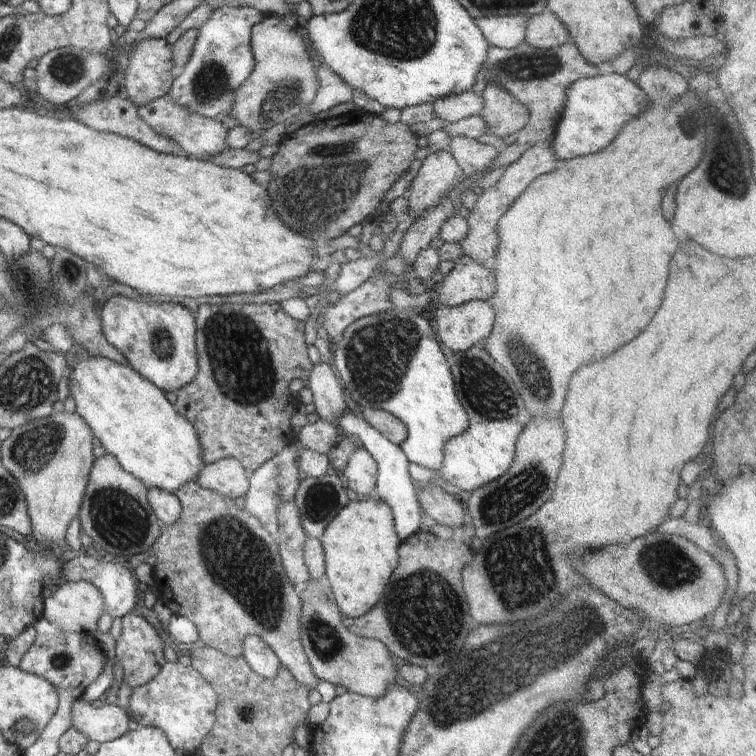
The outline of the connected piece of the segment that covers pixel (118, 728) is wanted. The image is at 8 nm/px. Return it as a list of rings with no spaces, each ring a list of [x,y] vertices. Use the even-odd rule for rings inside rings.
[[[78,698],[72,704],[72,726],[78,728],[78,732],[82,732],[90,741],[96,741],[100,744],[106,743],[120,738],[129,732],[129,717],[126,710],[114,704],[104,702],[101,706],[92,706],[90,702],[86,702],[84,698]]]

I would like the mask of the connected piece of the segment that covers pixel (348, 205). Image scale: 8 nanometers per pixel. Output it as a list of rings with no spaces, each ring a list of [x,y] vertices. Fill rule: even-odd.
[[[379,116],[366,120],[346,120],[331,117],[317,119],[313,123],[301,125],[296,132],[285,135],[281,141],[281,151],[272,156],[268,170],[272,172],[272,181],[265,186],[272,206],[292,232],[312,238],[323,249],[332,239],[348,233],[355,224],[362,224],[378,212],[388,190],[397,180],[406,174],[416,159],[419,135],[413,134],[405,123],[389,124]]]

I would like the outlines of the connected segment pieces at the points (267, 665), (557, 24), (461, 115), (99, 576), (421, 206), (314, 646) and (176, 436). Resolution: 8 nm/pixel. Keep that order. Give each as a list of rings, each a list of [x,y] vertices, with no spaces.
[[[248,635],[243,641],[243,654],[256,674],[271,679],[279,673],[281,662],[276,653],[258,635]]]
[[[544,6],[540,14],[528,17],[525,42],[540,49],[558,48],[571,42],[571,37],[562,20]]]
[[[473,89],[466,90],[456,96],[446,98],[436,103],[436,116],[446,122],[457,121],[479,115],[484,108],[484,98],[479,96]]]
[[[88,555],[68,560],[61,568],[63,581],[85,581],[92,584],[102,594],[105,616],[122,618],[133,612],[138,603],[138,580],[125,568],[121,560],[94,558]]]
[[[448,150],[430,152],[423,159],[422,166],[406,194],[410,205],[408,213],[417,218],[422,216],[424,210],[428,211],[428,208],[438,204],[438,200],[446,198],[462,176],[460,166]]]
[[[310,579],[301,601],[301,643],[315,676],[365,697],[381,697],[388,683],[395,681],[398,674],[393,666],[396,660],[385,644],[378,639],[359,637],[348,630],[328,581]]]
[[[73,351],[68,368],[72,368],[70,396],[74,398],[78,414],[92,428],[92,434],[100,440],[107,454],[116,459],[125,472],[141,480],[148,489],[158,487],[174,494],[183,484],[195,481],[204,466],[198,432],[188,418],[176,412],[163,390],[136,374],[130,366],[118,364],[104,356],[92,356],[88,352]]]

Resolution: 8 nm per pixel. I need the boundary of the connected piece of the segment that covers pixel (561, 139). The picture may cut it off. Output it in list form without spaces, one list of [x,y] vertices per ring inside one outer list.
[[[600,72],[598,76],[576,80],[566,92],[564,112],[551,140],[556,158],[563,163],[606,148],[624,124],[639,115],[648,103],[650,98],[647,94],[625,75]]]

